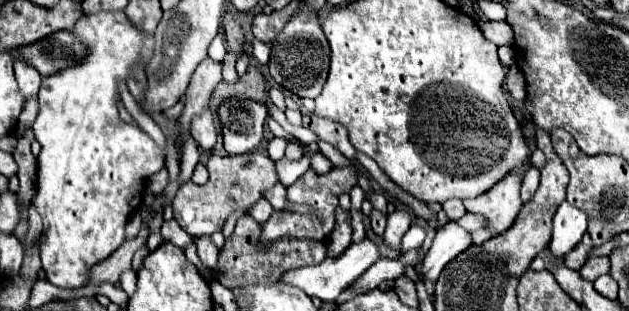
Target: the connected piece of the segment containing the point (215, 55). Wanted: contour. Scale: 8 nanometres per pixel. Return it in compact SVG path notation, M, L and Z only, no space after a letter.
M215 37L211 41L208 48L208 55L215 61L223 61L223 57L225 57L225 45L223 45L221 37Z

